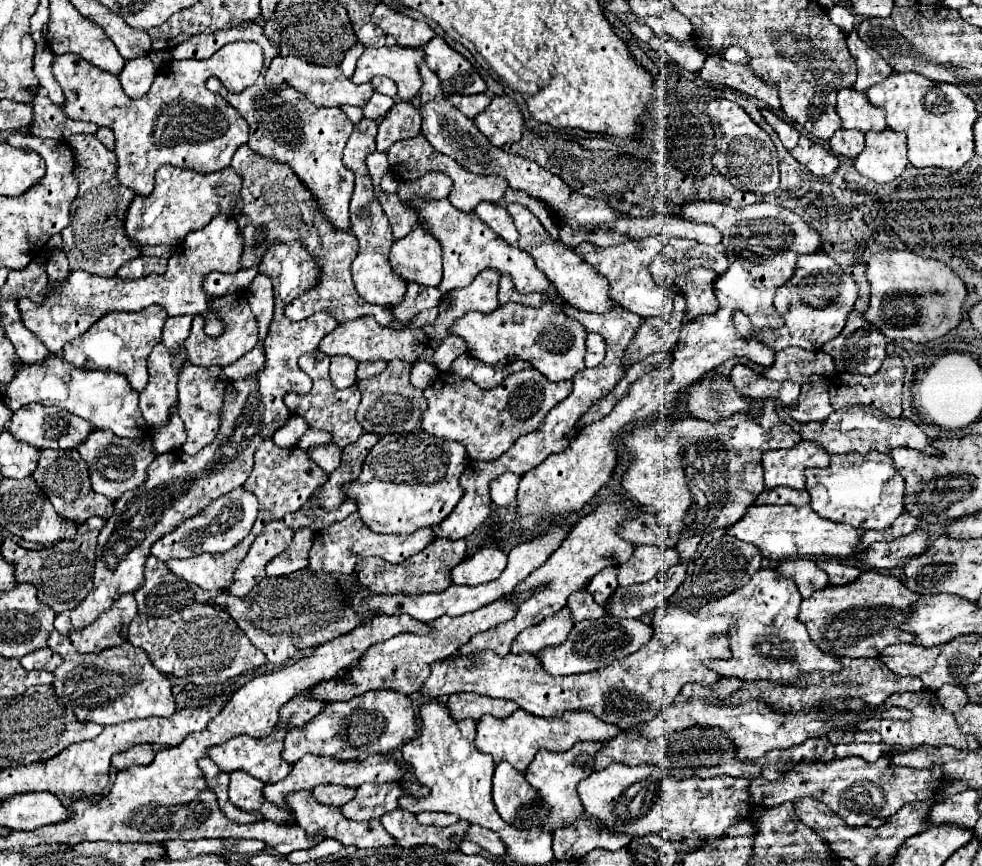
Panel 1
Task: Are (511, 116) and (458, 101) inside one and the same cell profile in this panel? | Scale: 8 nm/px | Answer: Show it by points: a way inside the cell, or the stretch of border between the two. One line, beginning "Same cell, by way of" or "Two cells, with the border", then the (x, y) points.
Two cells, with the border (473, 119), (490, 105), (491, 96)

